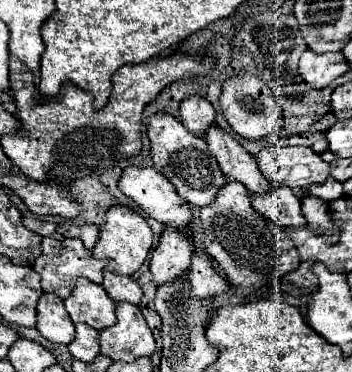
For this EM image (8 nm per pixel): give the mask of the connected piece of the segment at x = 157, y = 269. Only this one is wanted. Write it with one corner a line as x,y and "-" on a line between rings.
166,227
160,239
160,245
150,259
154,285
164,285
180,277
180,273
190,267
192,249
194,249
192,241
186,235
182,237
176,229

